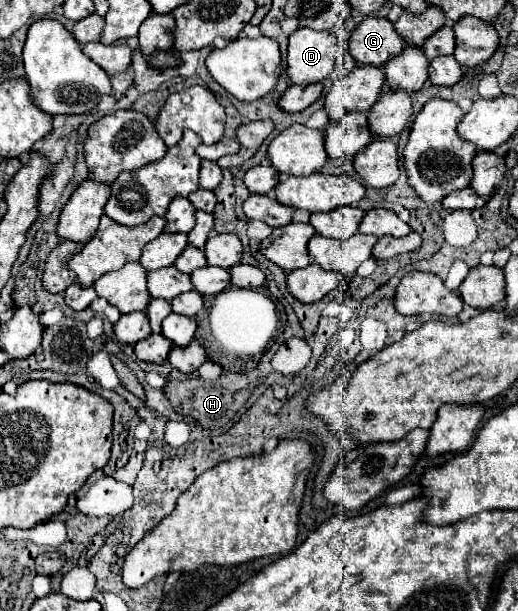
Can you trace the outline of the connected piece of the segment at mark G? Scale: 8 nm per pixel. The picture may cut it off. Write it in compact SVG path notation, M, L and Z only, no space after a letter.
M367 16L351 34L349 52L357 62L383 66L391 56L401 54L405 42L397 38L393 24L387 18Z

